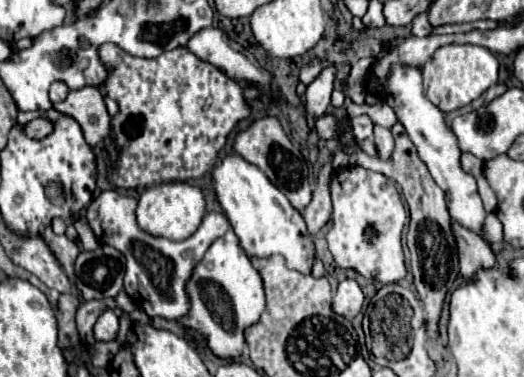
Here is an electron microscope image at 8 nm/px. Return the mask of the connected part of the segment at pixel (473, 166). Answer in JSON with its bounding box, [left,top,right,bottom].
[462,153,484,177]

